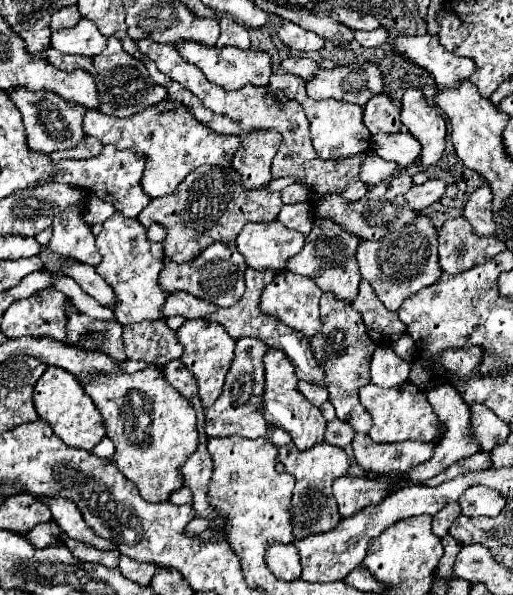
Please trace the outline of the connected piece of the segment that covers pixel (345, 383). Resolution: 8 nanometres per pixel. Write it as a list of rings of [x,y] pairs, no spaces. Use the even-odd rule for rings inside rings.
[[[329,293],[321,295],[321,319],[323,327],[319,333],[315,333],[311,343],[311,353],[319,361],[319,367],[325,373],[325,383],[329,391],[329,401],[333,403],[337,417],[345,423],[349,423],[355,433],[369,433],[371,429],[371,417],[365,411],[365,407],[359,403],[359,387],[369,383],[369,361],[375,351],[375,343],[369,339],[363,319],[347,301],[335,299]]]

